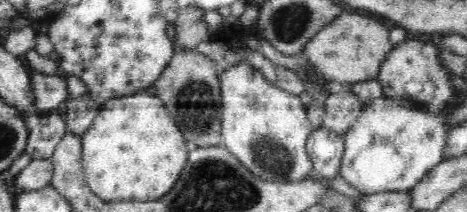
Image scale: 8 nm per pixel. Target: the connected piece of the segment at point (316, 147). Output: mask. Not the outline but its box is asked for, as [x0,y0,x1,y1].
[307,127,345,179]

